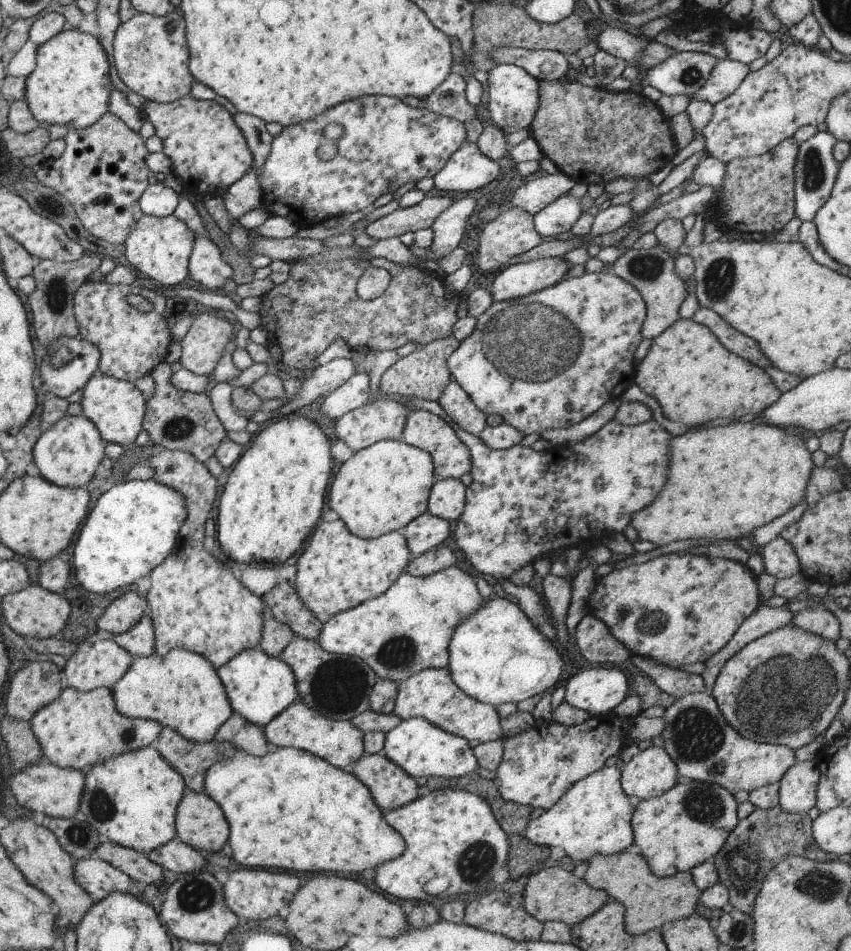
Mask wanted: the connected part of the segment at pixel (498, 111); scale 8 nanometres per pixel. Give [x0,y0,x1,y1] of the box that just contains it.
[487,64,539,134]

